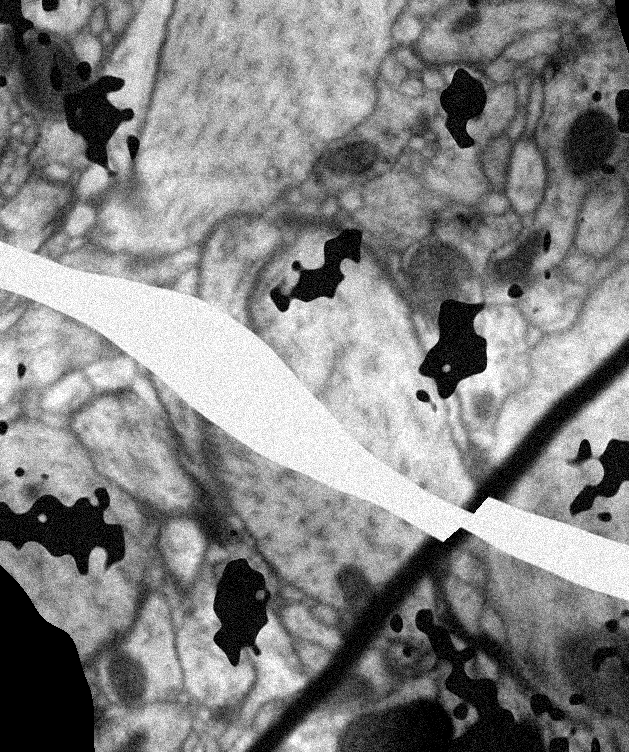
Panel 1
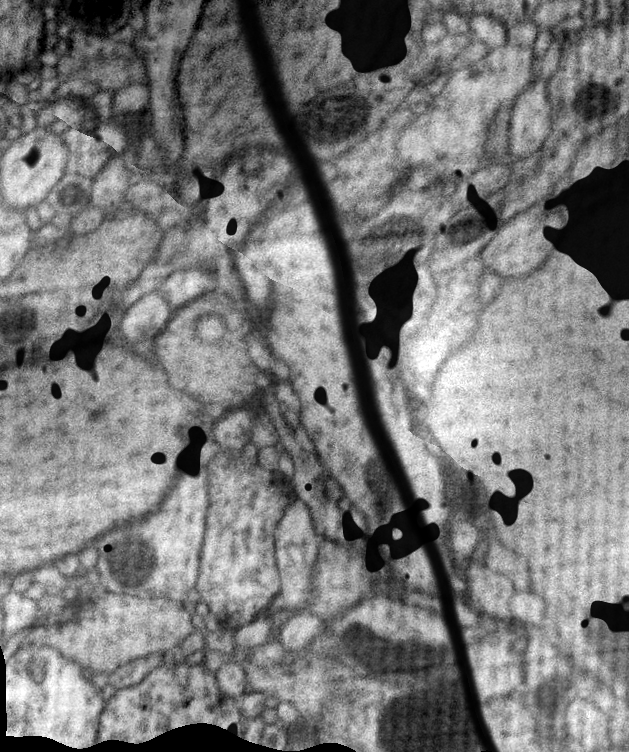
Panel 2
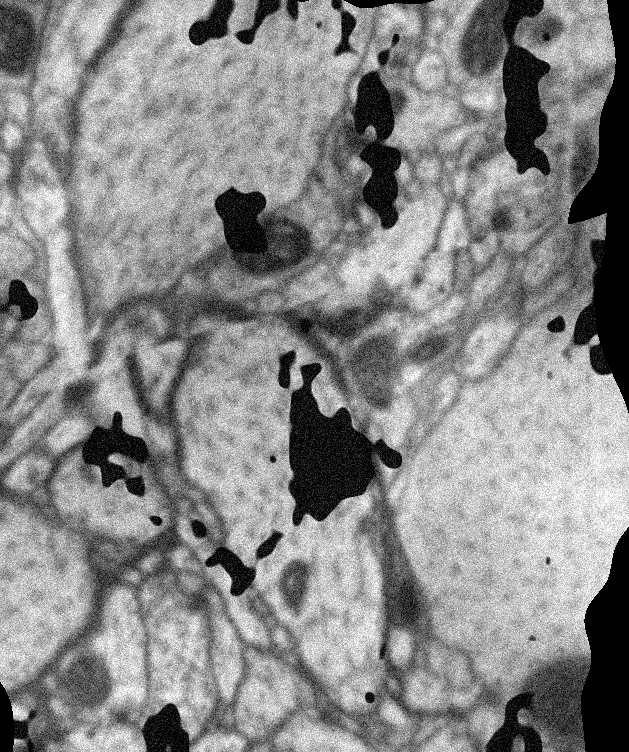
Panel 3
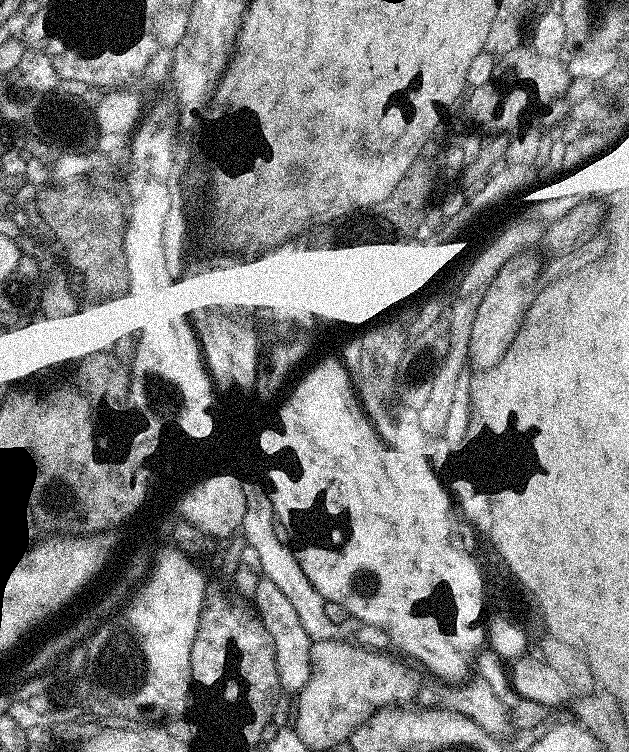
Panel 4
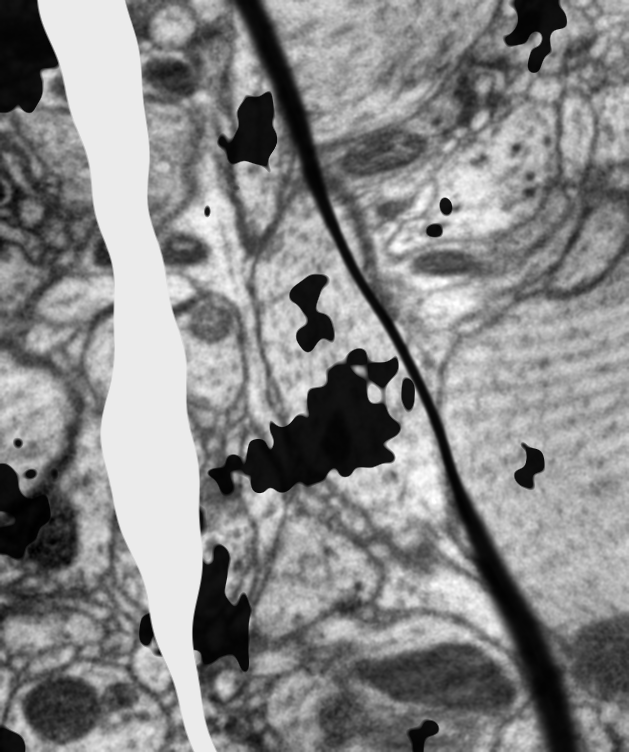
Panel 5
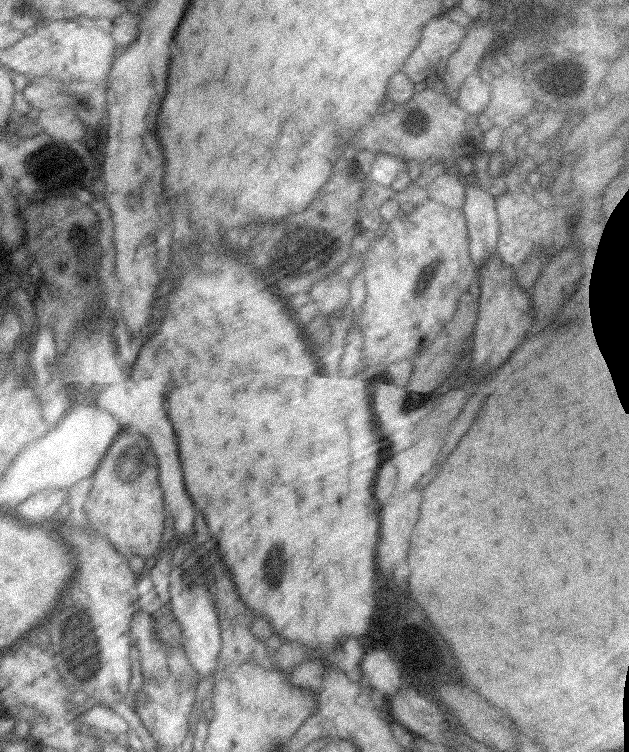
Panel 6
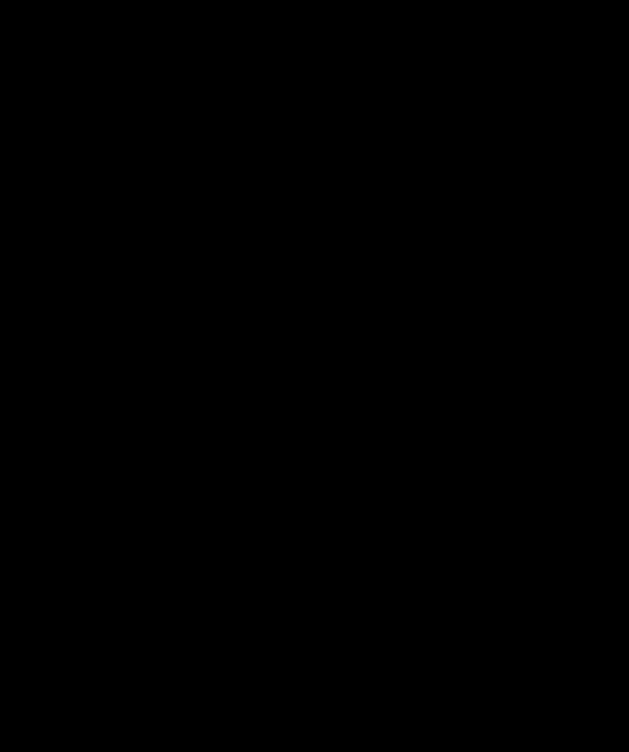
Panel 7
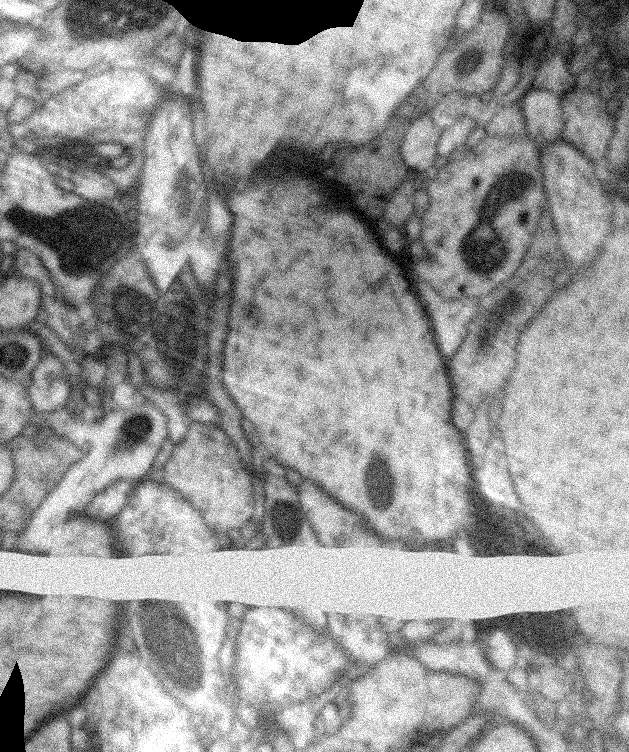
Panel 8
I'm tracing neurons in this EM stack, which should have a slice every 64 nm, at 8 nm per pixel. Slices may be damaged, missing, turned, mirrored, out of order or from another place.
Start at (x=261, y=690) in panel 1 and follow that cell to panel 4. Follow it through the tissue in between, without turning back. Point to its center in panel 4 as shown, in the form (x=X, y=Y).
(x=280, y=618)

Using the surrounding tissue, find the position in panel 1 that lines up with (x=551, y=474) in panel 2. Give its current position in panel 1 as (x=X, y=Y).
(x=562, y=445)

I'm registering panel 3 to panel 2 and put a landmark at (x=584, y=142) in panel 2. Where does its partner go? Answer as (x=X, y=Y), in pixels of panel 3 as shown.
(x=528, y=253)

